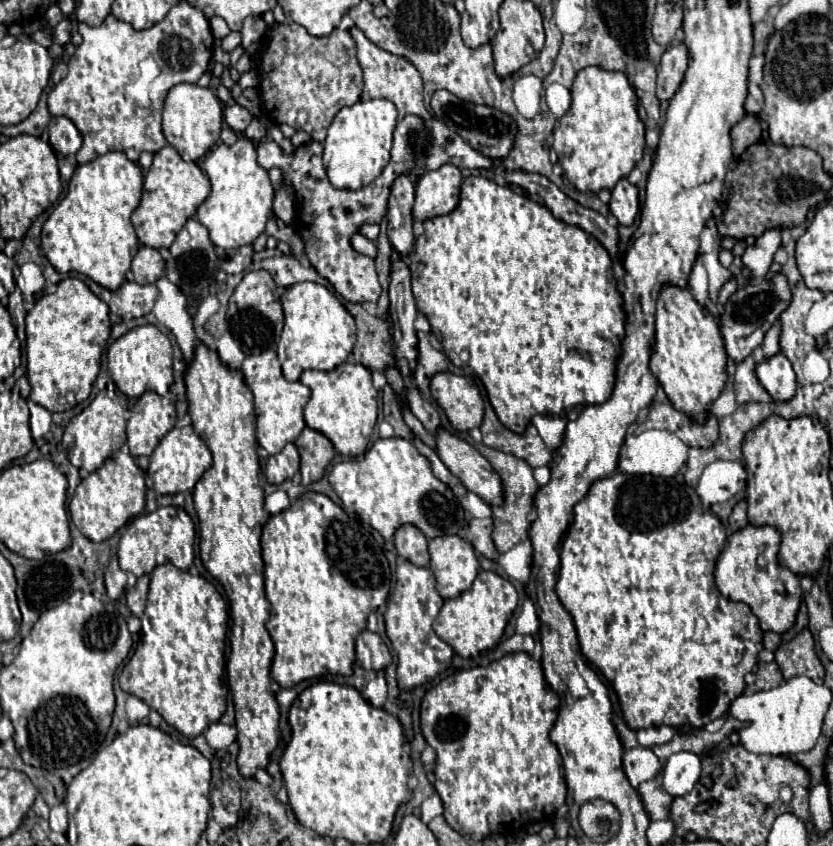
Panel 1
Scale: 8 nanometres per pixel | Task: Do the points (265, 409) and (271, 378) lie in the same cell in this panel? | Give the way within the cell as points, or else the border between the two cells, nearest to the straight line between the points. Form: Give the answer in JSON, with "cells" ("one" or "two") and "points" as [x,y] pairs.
{"cells":"one","points":[[261,404]]}

